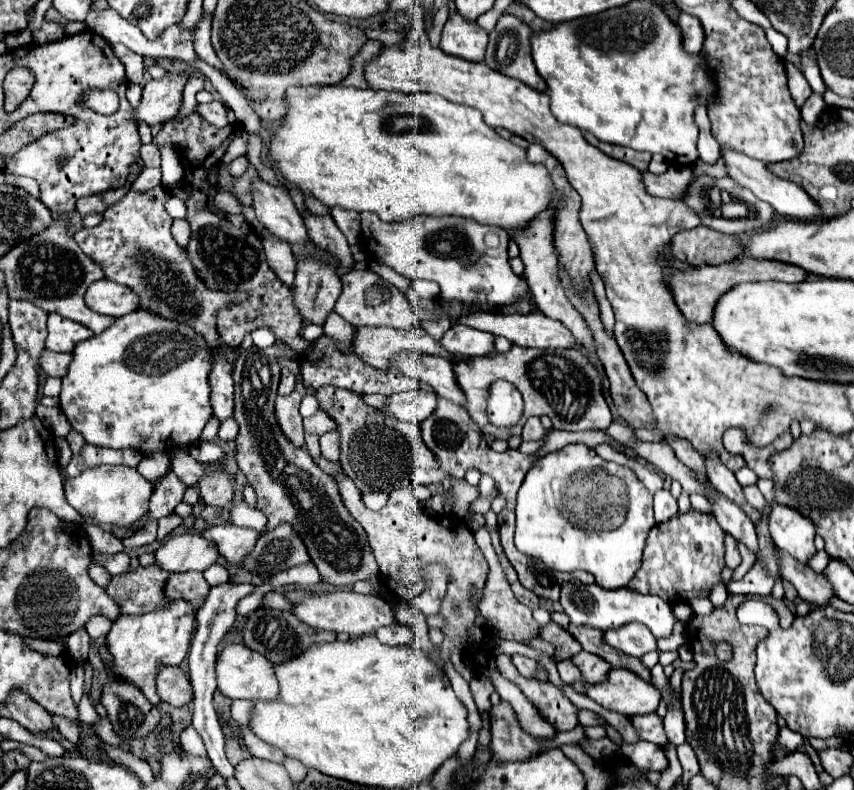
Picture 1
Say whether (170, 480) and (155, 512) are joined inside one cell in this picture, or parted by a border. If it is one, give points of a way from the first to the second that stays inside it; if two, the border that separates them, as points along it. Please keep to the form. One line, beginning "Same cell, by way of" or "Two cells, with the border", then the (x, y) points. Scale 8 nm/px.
Same cell, by way of (160, 495)

